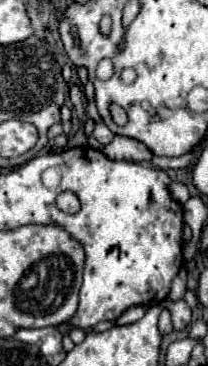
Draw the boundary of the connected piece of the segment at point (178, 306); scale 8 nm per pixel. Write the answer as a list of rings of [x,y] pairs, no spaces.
[[[165,299],[163,305],[171,309],[171,319],[173,319],[173,329],[175,331],[183,331],[191,323],[191,309],[183,299],[181,301]]]

